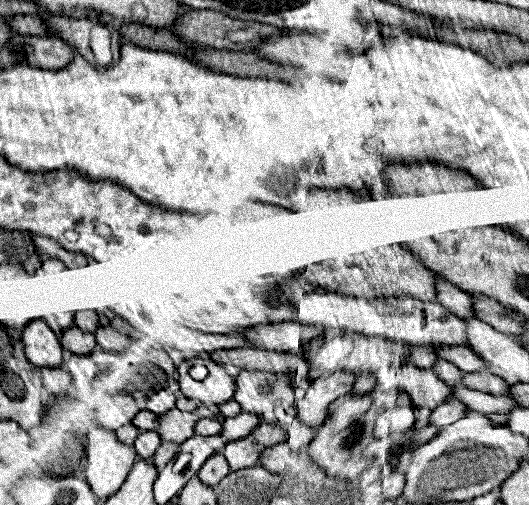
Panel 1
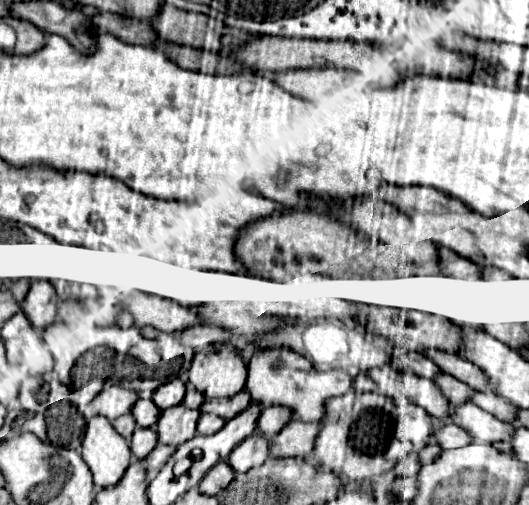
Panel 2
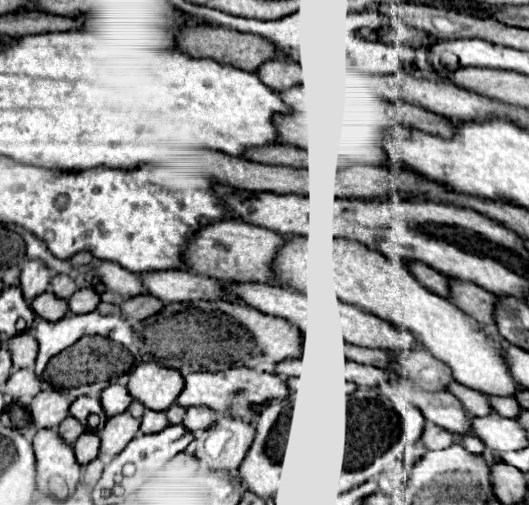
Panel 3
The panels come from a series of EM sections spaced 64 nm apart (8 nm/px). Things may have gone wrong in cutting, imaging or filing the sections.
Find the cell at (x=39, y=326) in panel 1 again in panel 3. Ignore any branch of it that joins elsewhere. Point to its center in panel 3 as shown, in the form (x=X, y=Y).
(x=4, y=314)

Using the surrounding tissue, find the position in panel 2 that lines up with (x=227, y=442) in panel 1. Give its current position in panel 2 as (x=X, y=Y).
(x=236, y=437)

